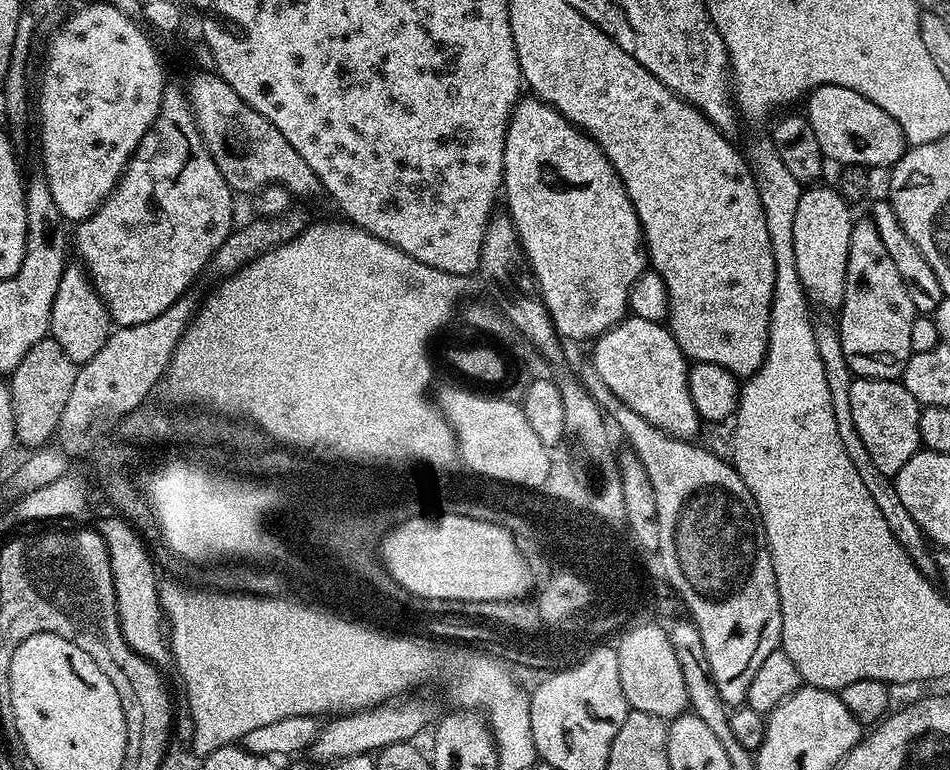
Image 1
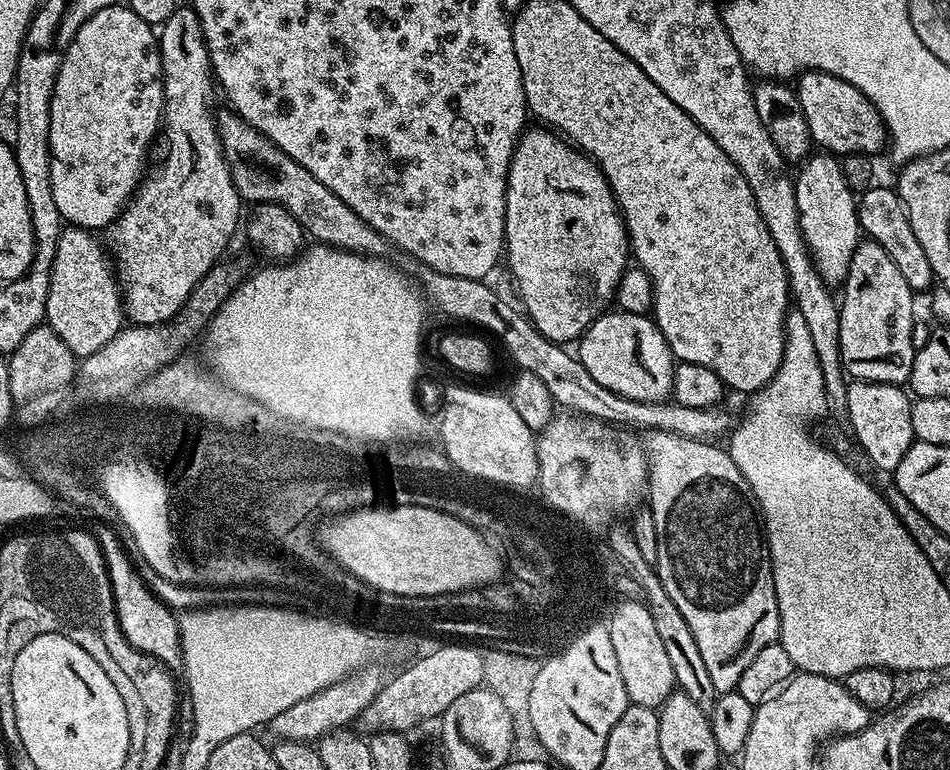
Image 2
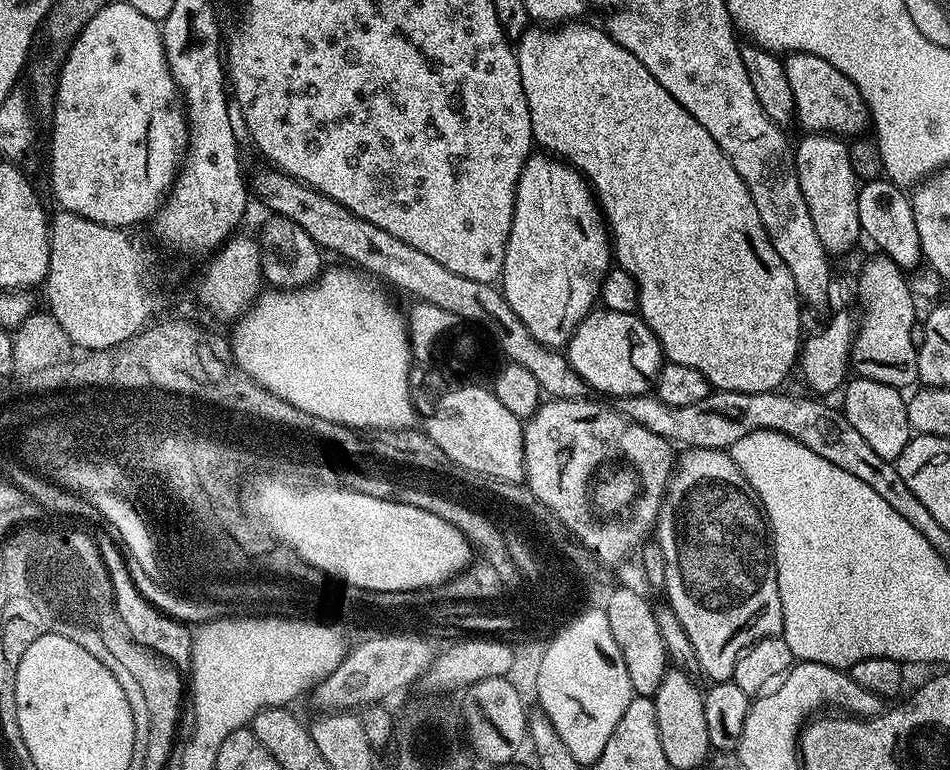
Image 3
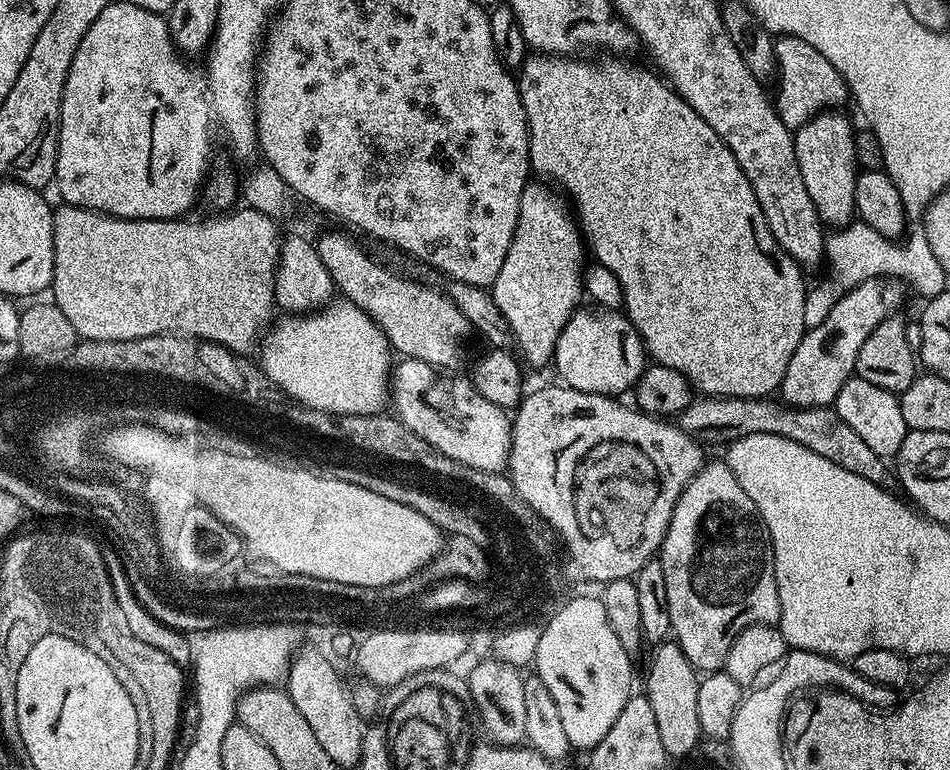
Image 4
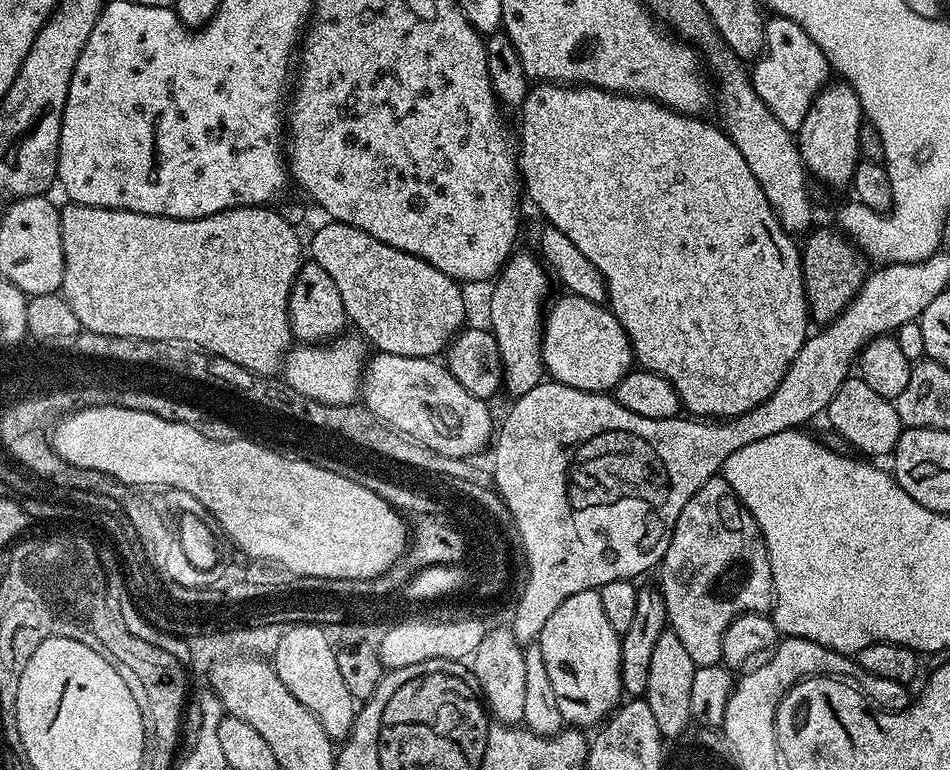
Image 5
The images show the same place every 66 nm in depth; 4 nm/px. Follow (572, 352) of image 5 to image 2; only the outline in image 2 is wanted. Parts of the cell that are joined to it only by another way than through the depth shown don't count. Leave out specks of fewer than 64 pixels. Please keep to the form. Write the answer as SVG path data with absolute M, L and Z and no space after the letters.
M609 310L584 331L584 335L578 341L578 347L580 347L578 359L582 362L582 366L586 366L586 370L590 370L590 378L594 378L594 382L602 382L606 390L614 390L614 394L624 396L627 400L655 404L667 401L672 396L672 379L676 373L676 364L670 346L658 330L655 319L647 315L639 316Z

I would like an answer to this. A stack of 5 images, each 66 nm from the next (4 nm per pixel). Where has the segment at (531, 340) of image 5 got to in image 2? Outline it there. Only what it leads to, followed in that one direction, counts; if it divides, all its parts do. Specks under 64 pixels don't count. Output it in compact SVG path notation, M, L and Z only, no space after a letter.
M529 127L520 137L508 171L504 215L506 268L532 326L555 344L568 346L571 340L579 341L584 331L609 311L618 282L630 267L628 232L616 196L596 163L565 137L547 127L535 127Z

